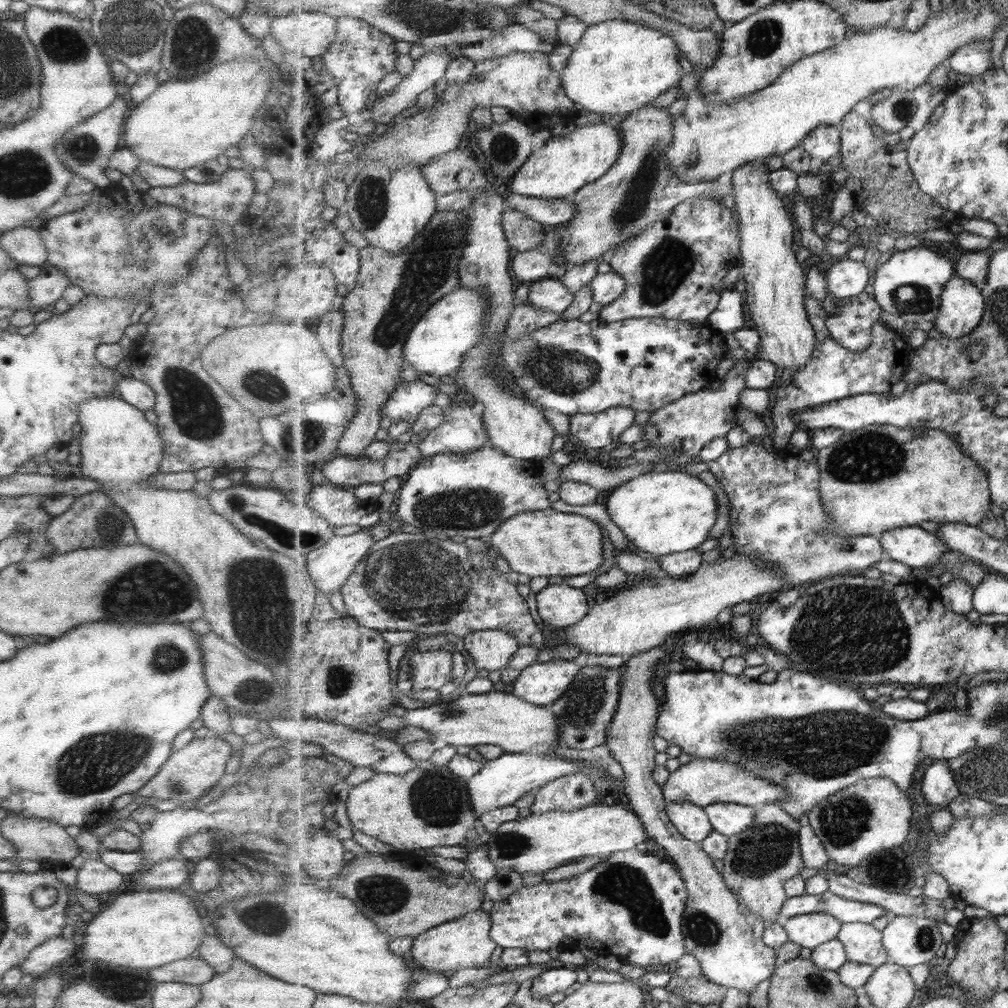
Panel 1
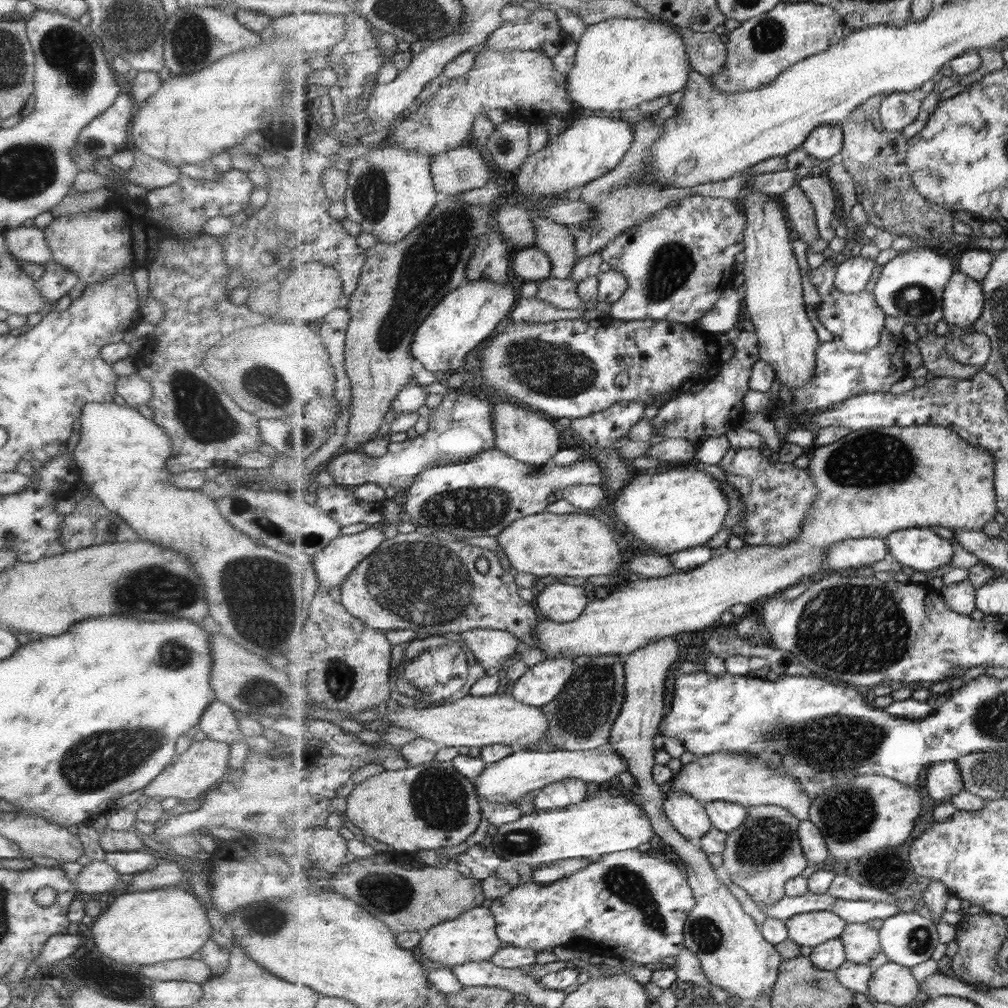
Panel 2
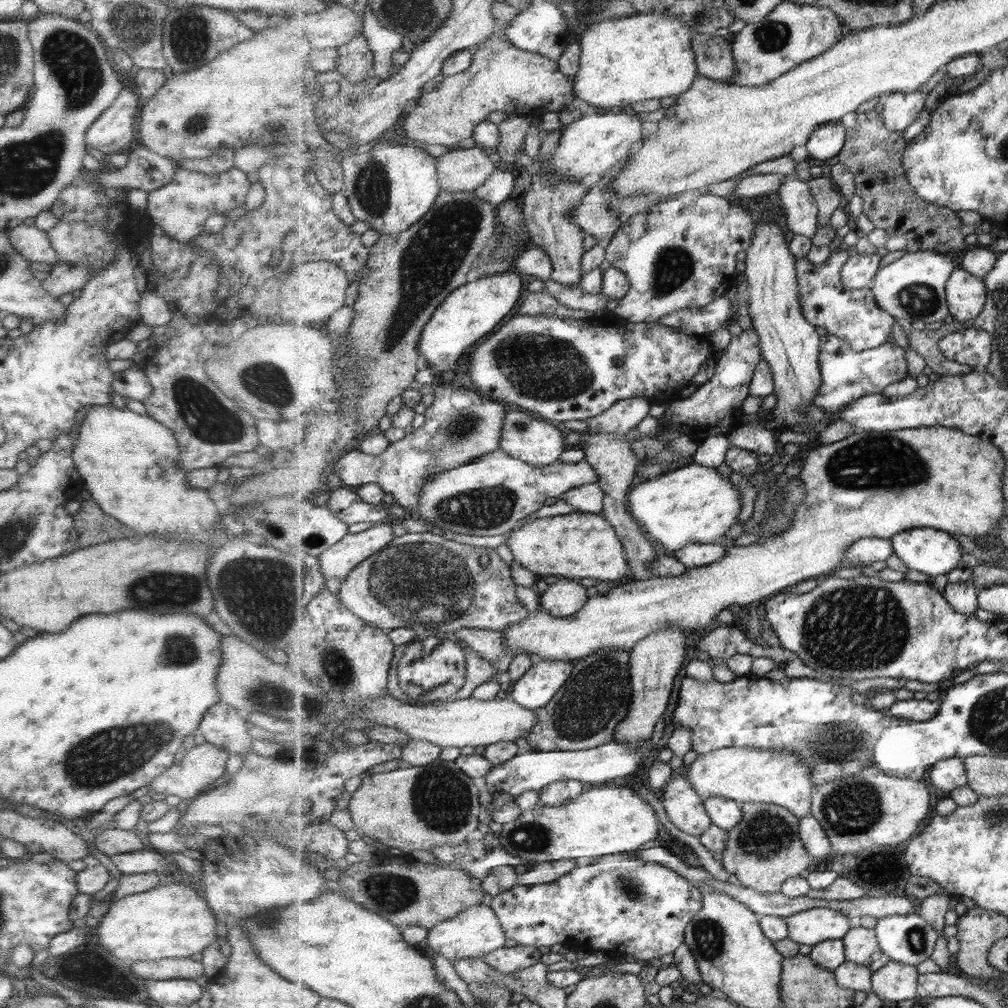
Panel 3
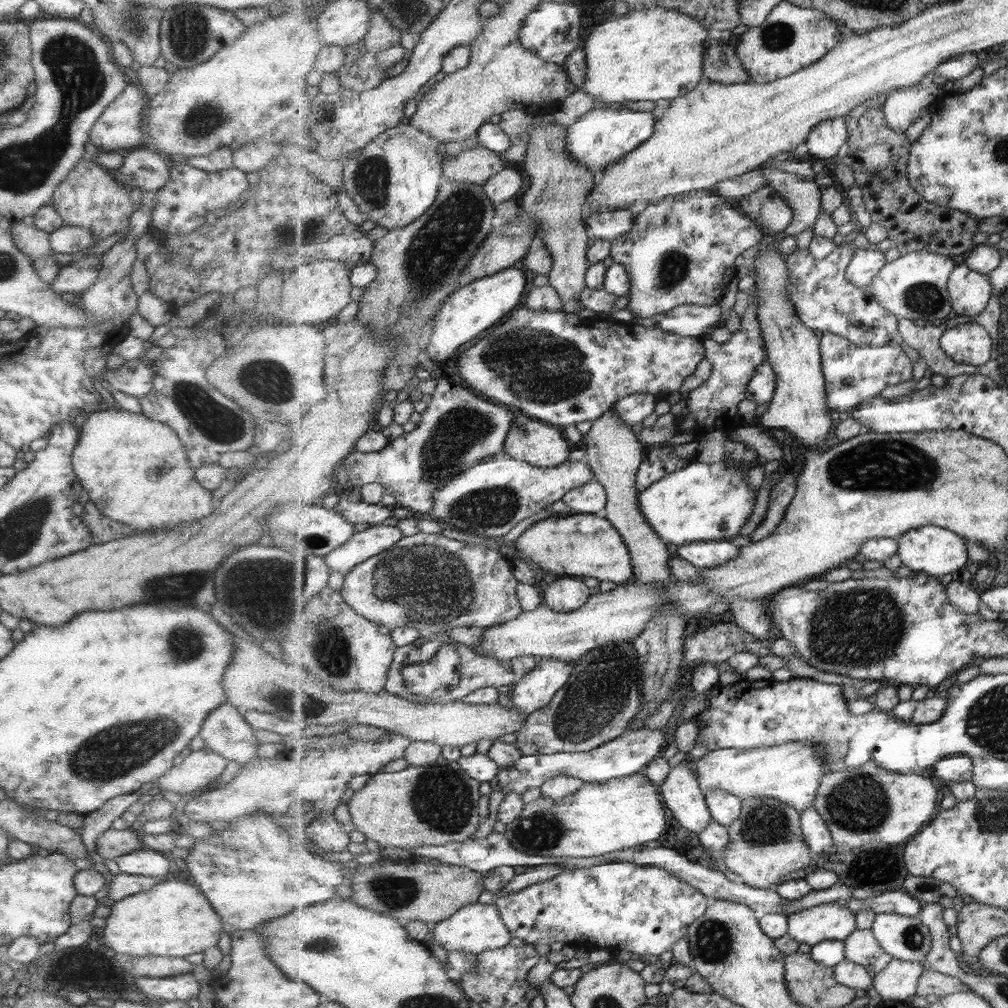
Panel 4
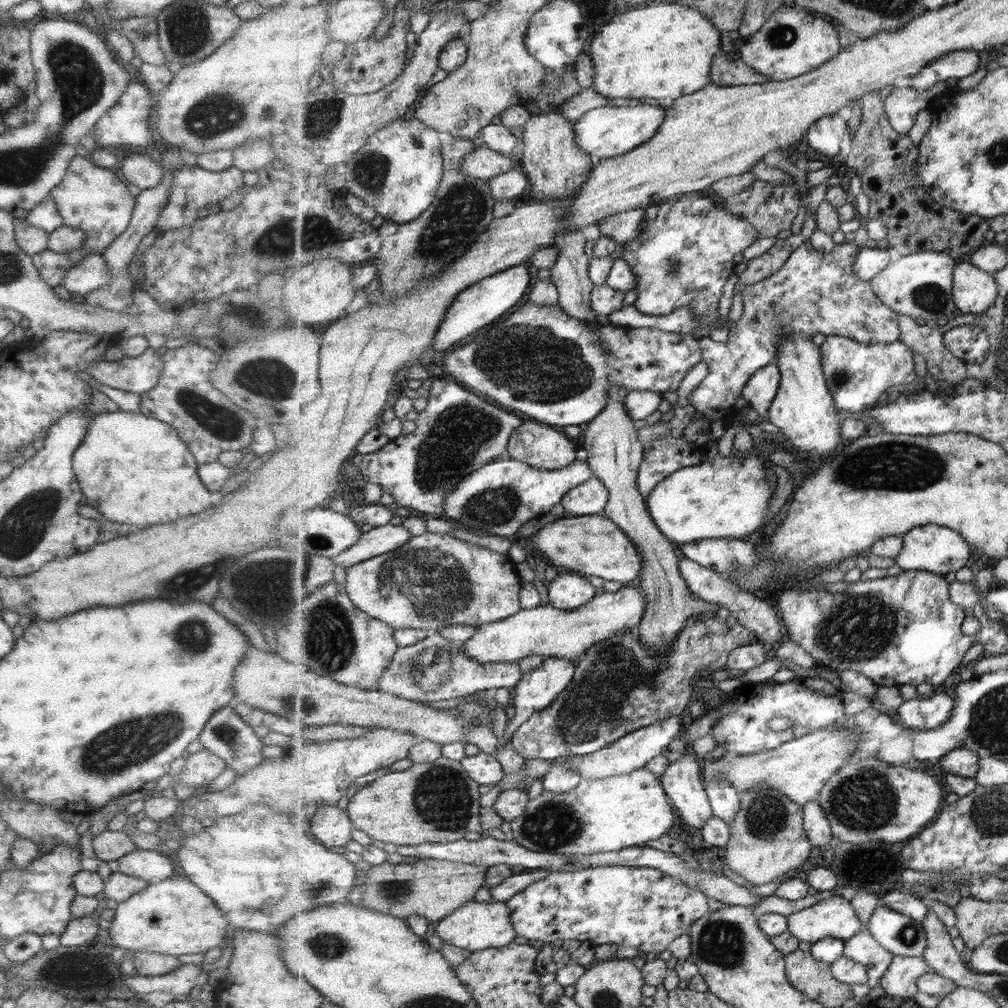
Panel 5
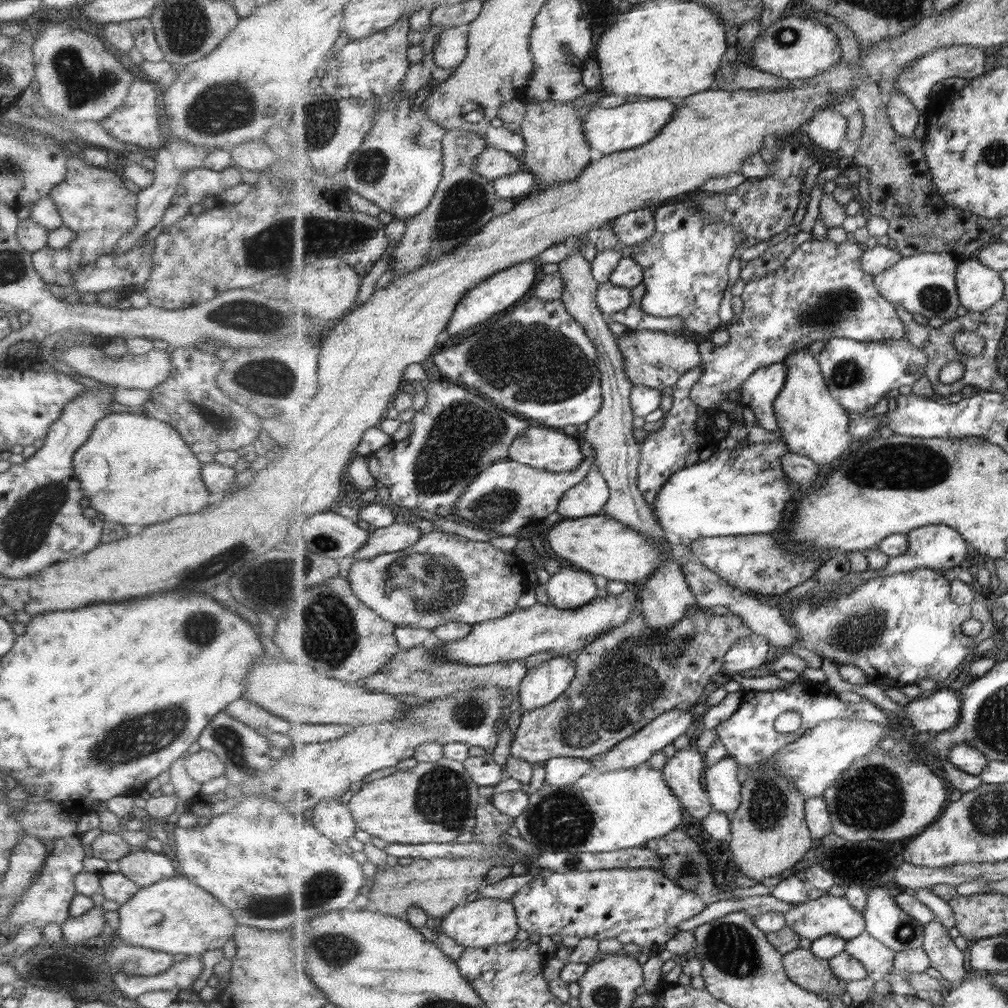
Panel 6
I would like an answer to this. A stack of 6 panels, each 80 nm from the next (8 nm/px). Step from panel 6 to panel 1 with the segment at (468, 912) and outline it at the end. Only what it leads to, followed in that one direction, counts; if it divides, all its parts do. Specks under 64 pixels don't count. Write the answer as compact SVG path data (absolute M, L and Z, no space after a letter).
M481 909L464 914L461 919L436 926L416 937L411 950L411 957L417 962L417 966L437 973L445 972L445 970L455 972L470 966L489 965L491 956L498 946L498 943L490 935L492 926L490 912L484 912Z

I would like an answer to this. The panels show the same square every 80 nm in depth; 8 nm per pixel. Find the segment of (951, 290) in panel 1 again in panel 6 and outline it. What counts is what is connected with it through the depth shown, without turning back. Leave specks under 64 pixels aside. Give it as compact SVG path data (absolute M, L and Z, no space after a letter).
M976 258L960 264L956 282L961 306L968 312L984 312L1004 298L1005 283L1000 273Z

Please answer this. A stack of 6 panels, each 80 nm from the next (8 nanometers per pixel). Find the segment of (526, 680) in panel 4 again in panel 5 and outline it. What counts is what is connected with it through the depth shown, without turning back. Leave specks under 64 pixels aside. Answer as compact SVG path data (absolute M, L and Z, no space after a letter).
M546 657L544 664L533 670L533 672L524 675L523 679L517 684L515 688L515 697L513 698L513 705L515 714L512 718L506 721L505 728L503 730L503 737L497 745L499 748L507 748L511 745L512 736L524 722L527 722L531 716L535 715L541 710L547 709L551 704L554 704L555 700L571 685L574 681L576 674L576 667L573 662L565 658L553 658Z

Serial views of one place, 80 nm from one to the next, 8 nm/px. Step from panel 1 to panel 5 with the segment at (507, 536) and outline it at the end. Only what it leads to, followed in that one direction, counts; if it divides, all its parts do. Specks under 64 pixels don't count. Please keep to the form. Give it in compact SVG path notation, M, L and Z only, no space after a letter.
M604 514L576 517L563 516L535 532L534 537L529 538L527 541L527 546L529 546L531 552L534 548L537 552L541 552L543 558L547 558L549 564L555 566L559 572L570 571L585 577L599 576L605 581L612 580L613 582L619 582L623 586L637 583L639 573L642 572L641 550L638 550L638 546L635 546L633 539L627 536L625 530L621 530L615 522Z

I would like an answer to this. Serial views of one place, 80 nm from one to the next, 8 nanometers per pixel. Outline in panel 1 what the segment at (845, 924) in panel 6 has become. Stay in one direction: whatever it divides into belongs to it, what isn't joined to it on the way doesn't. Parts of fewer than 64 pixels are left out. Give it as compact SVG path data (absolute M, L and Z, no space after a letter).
M819 912L785 918L783 925L787 929L791 942L813 950L825 942L837 939L842 922L831 914Z

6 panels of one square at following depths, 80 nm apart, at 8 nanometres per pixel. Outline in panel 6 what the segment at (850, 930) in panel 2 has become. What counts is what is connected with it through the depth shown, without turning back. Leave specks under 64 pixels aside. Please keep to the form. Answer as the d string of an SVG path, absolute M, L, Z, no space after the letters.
M867 931L853 940L848 940L846 952L865 965L868 977L874 982L887 980L887 976L894 970L897 952Z

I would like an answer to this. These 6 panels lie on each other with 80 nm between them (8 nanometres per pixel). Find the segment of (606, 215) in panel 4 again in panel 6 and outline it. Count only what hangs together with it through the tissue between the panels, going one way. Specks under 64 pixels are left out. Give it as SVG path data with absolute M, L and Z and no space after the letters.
M635 210L629 214L623 214L611 222L613 229L621 245L635 247L637 244L643 244L645 240L650 239L657 232L655 225L655 214L651 210Z

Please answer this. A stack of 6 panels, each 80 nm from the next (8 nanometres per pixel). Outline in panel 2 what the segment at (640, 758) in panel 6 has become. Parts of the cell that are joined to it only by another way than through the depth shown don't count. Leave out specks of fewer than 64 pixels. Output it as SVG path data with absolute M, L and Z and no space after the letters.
M609 746L593 751L561 751L534 752L523 750L513 753L502 761L487 763L483 774L474 781L476 791L483 801L497 803L497 805L514 804L523 798L527 792L541 790L551 783L565 780L566 778L580 778L592 786L607 782L617 774L628 771L628 764Z

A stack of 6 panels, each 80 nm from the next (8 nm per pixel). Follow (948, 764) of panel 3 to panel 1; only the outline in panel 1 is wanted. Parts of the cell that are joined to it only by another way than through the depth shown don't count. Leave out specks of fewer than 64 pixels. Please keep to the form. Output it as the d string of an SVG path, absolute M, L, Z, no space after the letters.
M937 761L929 765L921 789L926 802L940 809L949 809L949 805L962 795L955 777L948 763Z

